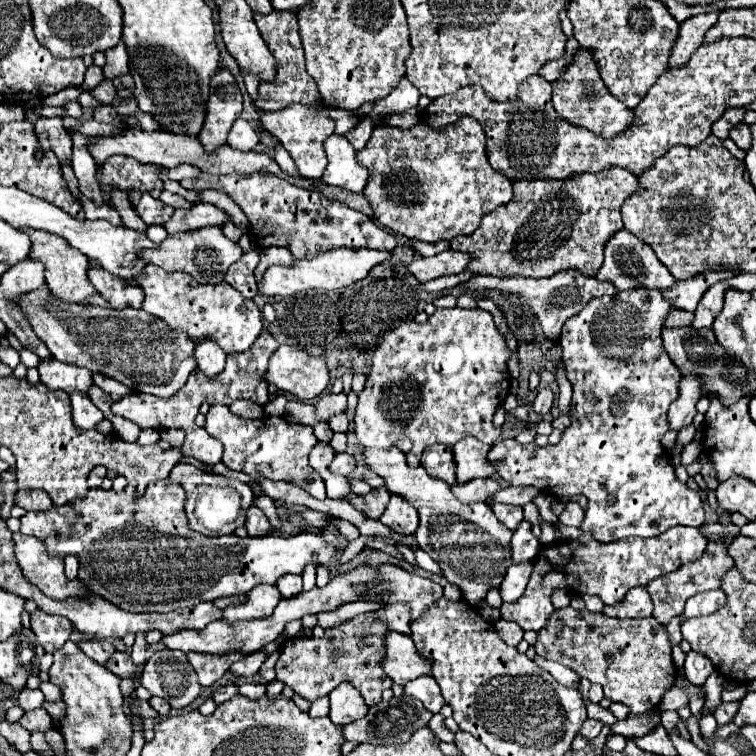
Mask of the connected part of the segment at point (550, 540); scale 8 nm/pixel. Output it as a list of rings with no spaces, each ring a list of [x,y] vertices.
[[[544,522],[544,524],[541,525],[541,533],[539,541],[542,546],[549,546],[555,543],[556,531],[552,524]]]

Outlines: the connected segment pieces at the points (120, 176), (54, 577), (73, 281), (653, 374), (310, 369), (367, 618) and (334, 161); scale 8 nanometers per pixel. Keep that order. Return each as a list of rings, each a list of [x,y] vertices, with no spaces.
[[[112,156],[108,158],[100,170],[98,170],[98,184],[102,190],[102,198],[106,204],[114,206],[110,200],[108,190],[114,186],[126,194],[132,190],[136,192],[150,192],[152,196],[160,198],[160,192],[164,190],[164,182],[158,174],[158,166],[154,164],[140,164],[134,158],[128,156]]]
[[[20,532],[14,534],[16,544],[16,560],[22,568],[22,574],[26,580],[42,594],[54,600],[66,600],[66,598],[82,598],[84,586],[78,580],[68,580],[64,576],[64,560],[60,556],[48,556],[44,550],[44,544],[40,540],[34,540],[32,536],[24,536]]]
[[[18,228],[20,232],[26,232],[30,236],[30,258],[40,260],[46,266],[46,284],[50,286],[50,290],[54,290],[54,296],[58,296],[60,300],[68,300],[68,302],[84,302],[88,296],[96,294],[94,286],[90,284],[86,272],[88,272],[88,256],[82,256],[82,252],[78,252],[76,248],[72,248],[66,240],[62,240],[56,234],[50,232],[42,232],[42,230],[30,230],[30,228]]]
[[[634,288],[634,290],[626,290],[626,292],[618,292],[616,296],[600,296],[600,298],[594,298],[590,300],[576,316],[572,316],[564,328],[562,328],[562,334],[560,334],[560,346],[562,346],[562,336],[564,336],[564,350],[562,350],[562,360],[564,360],[564,366],[566,366],[566,376],[572,384],[572,424],[564,430],[562,434],[562,440],[552,446],[536,446],[536,444],[520,444],[516,440],[502,440],[502,442],[496,442],[490,452],[488,452],[488,460],[496,466],[498,474],[512,486],[534,486],[542,492],[552,492],[554,498],[568,498],[572,500],[574,496],[582,494],[588,498],[588,506],[585,509],[584,520],[580,526],[582,532],[590,534],[594,540],[598,542],[616,542],[620,538],[626,538],[626,536],[658,536],[662,532],[666,532],[668,528],[672,526],[694,526],[694,528],[700,528],[704,524],[704,508],[702,508],[702,498],[698,492],[690,490],[686,484],[682,484],[676,474],[674,474],[674,466],[670,464],[668,460],[668,454],[666,450],[662,448],[660,440],[662,436],[670,430],[668,426],[668,406],[676,400],[678,396],[678,380],[682,378],[680,370],[672,364],[672,360],[668,358],[664,346],[662,346],[662,336],[660,336],[660,330],[662,330],[662,324],[670,312],[672,304],[662,296],[660,290],[650,290],[650,288]]]
[[[282,344],[274,352],[274,356],[270,358],[270,370],[266,372],[266,380],[270,384],[278,386],[280,390],[294,394],[298,400],[314,400],[322,392],[326,392],[328,382],[330,382],[330,376],[328,376],[328,366],[326,366],[326,362],[322,358],[312,358],[312,356],[308,356],[300,348]]]
[[[358,614],[352,620],[328,628],[324,638],[288,638],[280,650],[276,678],[310,702],[328,696],[340,682],[350,682],[362,694],[366,704],[374,706],[380,702],[382,692],[394,684],[388,676],[382,678],[380,660],[376,658],[384,656],[386,634],[388,626],[382,620],[372,614]]]
[[[332,134],[324,140],[324,152],[328,156],[328,166],[322,182],[350,192],[362,192],[368,180],[366,168],[358,166],[356,150],[346,140],[346,136]]]

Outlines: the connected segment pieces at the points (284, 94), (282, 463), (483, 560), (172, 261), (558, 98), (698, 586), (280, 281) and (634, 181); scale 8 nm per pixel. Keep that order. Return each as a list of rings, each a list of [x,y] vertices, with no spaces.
[[[272,10],[270,14],[254,14],[254,22],[258,24],[258,30],[270,48],[272,56],[276,58],[276,78],[272,82],[260,80],[258,86],[258,98],[256,106],[262,112],[278,112],[290,104],[314,104],[320,100],[320,92],[316,86],[316,80],[304,70],[304,50],[300,42],[300,28],[298,18],[294,12],[278,12]]]
[[[212,404],[206,414],[204,430],[224,444],[222,462],[226,464],[226,468],[244,472],[252,478],[284,480],[300,486],[316,500],[326,498],[324,480],[308,464],[308,454],[318,442],[312,426],[288,422],[284,416],[264,416],[258,420],[246,420],[232,414],[226,404]]]
[[[396,446],[388,450],[362,448],[360,452],[366,466],[382,476],[388,492],[402,496],[416,508],[420,516],[420,526],[416,532],[420,548],[440,564],[444,578],[462,590],[468,604],[480,604],[486,598],[488,588],[498,588],[502,584],[506,570],[512,566],[512,530],[498,522],[488,504],[462,504],[452,496],[448,484],[428,476],[422,466],[410,468],[406,464],[406,456]]]
[[[206,226],[206,228],[198,228],[198,230],[190,230],[190,232],[180,232],[180,234],[172,234],[168,236],[160,248],[156,250],[146,250],[140,252],[140,256],[150,262],[156,264],[160,268],[164,268],[166,272],[186,272],[190,274],[194,280],[202,282],[202,284],[220,284],[224,280],[226,270],[238,262],[242,258],[242,248],[240,244],[228,240],[222,230],[218,226]]]
[[[580,48],[578,54],[574,54],[574,62],[568,64],[568,70],[564,70],[560,80],[552,82],[552,104],[560,118],[568,120],[570,124],[588,128],[590,132],[594,132],[602,138],[618,136],[634,120],[632,110],[628,110],[618,98],[614,98],[608,92],[608,88],[604,86],[600,74],[598,74],[598,66],[596,66],[592,54],[584,48]]]
[[[710,540],[706,544],[706,550],[702,554],[700,560],[694,560],[686,566],[682,566],[678,572],[670,574],[670,576],[662,576],[658,580],[652,580],[646,590],[654,602],[654,612],[652,616],[664,627],[668,625],[676,614],[680,614],[684,610],[684,604],[688,598],[692,598],[698,592],[706,592],[706,590],[716,590],[722,586],[722,578],[728,570],[734,568],[734,560],[728,556],[728,546],[724,540]]]
[[[338,248],[336,252],[322,252],[322,256],[310,256],[306,260],[294,262],[292,268],[288,266],[268,266],[264,280],[258,284],[258,292],[266,296],[292,296],[296,292],[306,292],[310,288],[316,290],[336,290],[350,286],[368,276],[368,272],[388,260],[390,252],[370,250],[370,248]]]
[[[608,168],[596,174],[576,174],[566,180],[516,180],[514,196],[508,204],[498,206],[494,212],[482,218],[482,224],[472,236],[454,238],[450,246],[458,252],[466,252],[474,256],[470,262],[470,270],[476,274],[490,276],[530,276],[530,278],[546,278],[556,272],[578,268],[588,276],[596,276],[602,266],[604,242],[622,228],[620,206],[624,200],[638,190],[638,178],[624,168]]]

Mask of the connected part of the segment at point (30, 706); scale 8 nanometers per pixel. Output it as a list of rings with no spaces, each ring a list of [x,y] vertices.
[[[24,688],[24,690],[18,694],[18,706],[24,708],[26,712],[30,712],[30,710],[34,710],[34,708],[40,708],[42,702],[44,702],[44,694],[42,694],[38,688],[36,688],[36,690]]]

